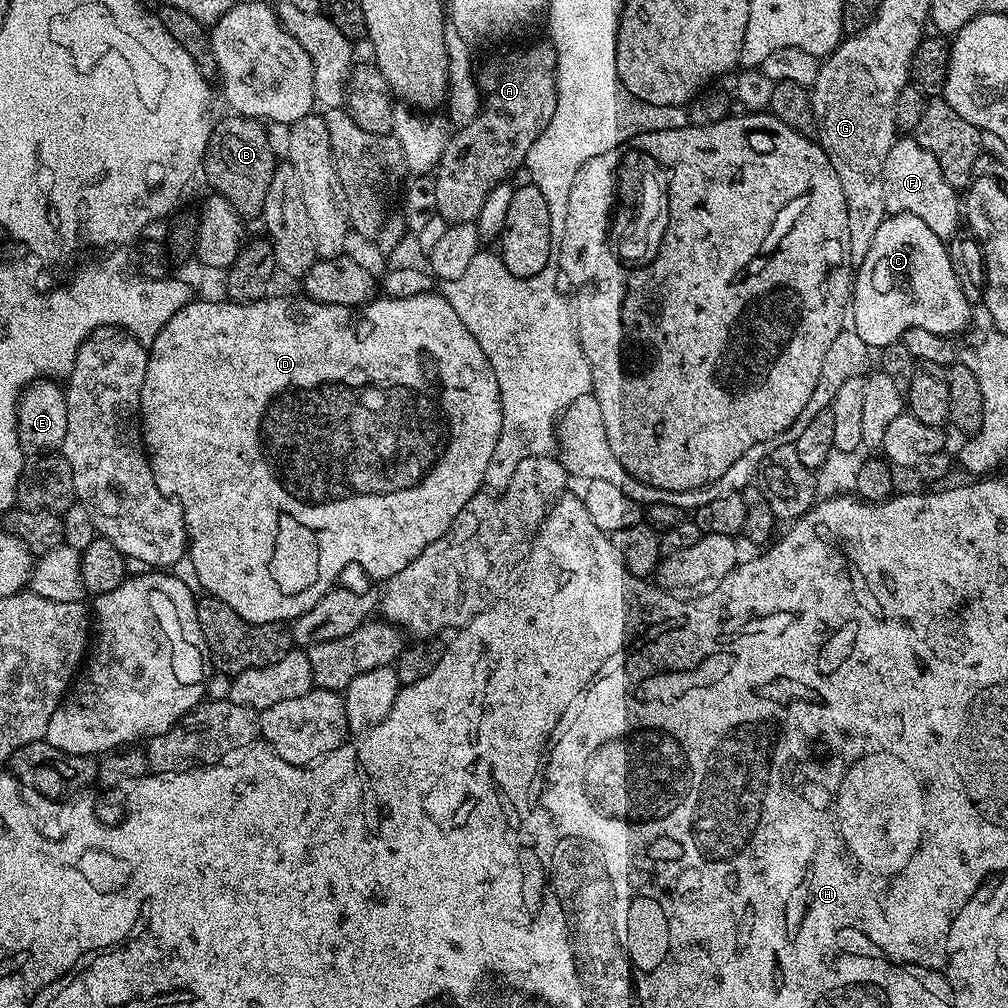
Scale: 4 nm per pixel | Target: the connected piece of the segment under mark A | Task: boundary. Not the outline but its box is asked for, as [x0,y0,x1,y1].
[431,43,556,225]

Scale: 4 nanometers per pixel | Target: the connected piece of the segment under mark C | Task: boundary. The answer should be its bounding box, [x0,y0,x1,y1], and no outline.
[850,212,973,350]

